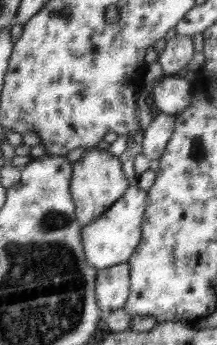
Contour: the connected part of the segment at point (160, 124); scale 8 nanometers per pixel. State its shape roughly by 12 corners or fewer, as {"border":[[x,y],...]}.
{"border":[[175,114],[153,118],[144,132],[142,155],[150,161],[165,152]]}

